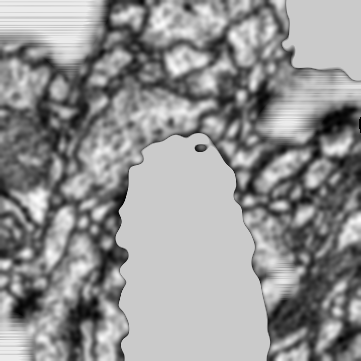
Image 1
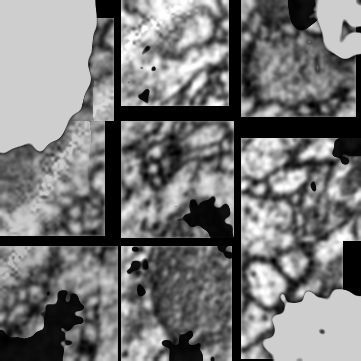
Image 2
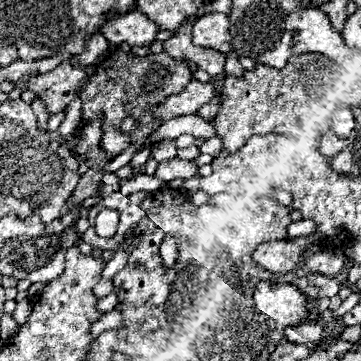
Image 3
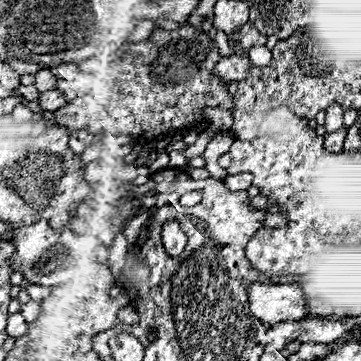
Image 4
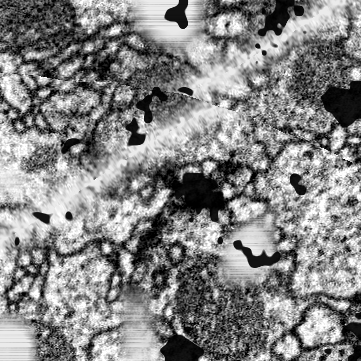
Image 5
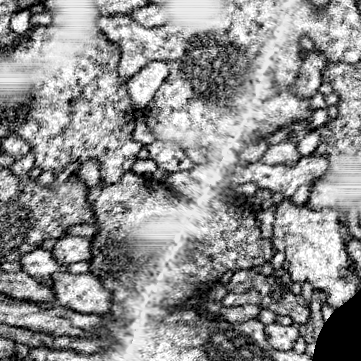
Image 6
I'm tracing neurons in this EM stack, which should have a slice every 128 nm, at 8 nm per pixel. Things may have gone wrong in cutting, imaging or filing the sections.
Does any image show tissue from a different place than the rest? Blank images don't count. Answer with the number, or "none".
none

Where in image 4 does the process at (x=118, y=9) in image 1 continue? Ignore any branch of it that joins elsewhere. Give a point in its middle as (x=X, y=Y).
(x=177, y=9)

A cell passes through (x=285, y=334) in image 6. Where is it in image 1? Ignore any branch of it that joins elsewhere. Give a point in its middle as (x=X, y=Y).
(x=38, y=53)

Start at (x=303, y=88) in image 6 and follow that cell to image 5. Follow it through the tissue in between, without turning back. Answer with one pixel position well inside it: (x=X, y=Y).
(x=126, y=261)

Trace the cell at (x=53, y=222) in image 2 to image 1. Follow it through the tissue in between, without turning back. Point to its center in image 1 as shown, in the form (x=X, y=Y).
(x=61, y=226)

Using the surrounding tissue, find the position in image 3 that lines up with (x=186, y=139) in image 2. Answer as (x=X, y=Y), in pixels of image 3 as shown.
(x=164, y=166)

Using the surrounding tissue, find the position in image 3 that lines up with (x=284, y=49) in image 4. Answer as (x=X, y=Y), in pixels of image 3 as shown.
(x=275, y=72)

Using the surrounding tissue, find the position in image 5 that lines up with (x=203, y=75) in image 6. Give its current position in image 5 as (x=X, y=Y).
(x=225, y=299)

